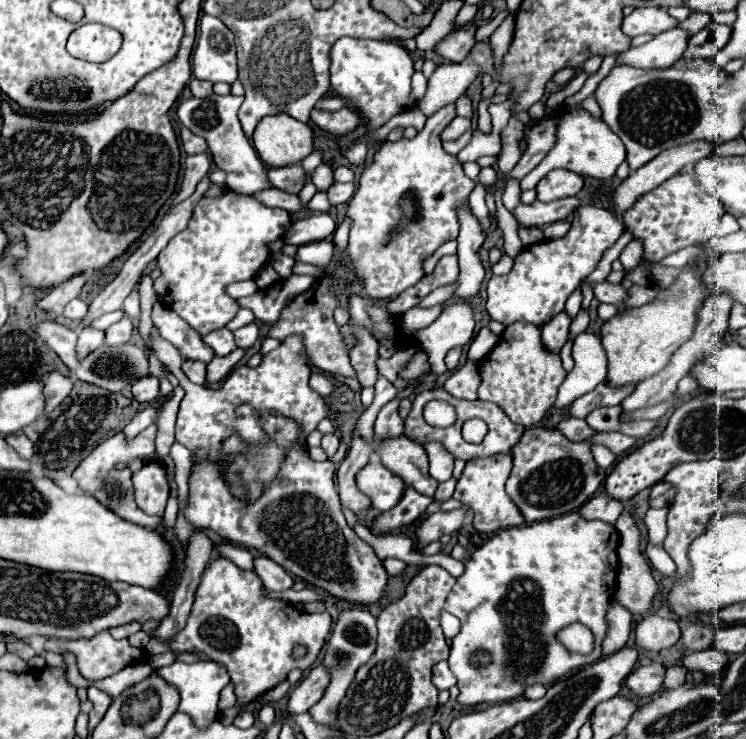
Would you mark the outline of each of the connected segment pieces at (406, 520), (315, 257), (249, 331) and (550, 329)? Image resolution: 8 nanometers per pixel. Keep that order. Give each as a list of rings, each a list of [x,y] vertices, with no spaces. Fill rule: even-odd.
[[[406,488],[404,490],[404,496],[402,500],[388,512],[380,514],[374,522],[374,528],[382,530],[382,532],[388,532],[392,530],[394,526],[406,526],[406,524],[412,524],[418,520],[418,516],[430,506],[432,498],[424,496],[424,494],[418,494],[414,488]]]
[[[318,240],[318,242],[298,246],[298,252],[296,252],[294,260],[326,268],[332,260],[332,252],[334,252],[334,246],[332,246],[330,240]]]
[[[248,324],[248,326],[244,326],[244,328],[238,328],[238,330],[234,332],[234,336],[236,336],[236,346],[248,350],[248,348],[252,348],[254,342],[258,340],[258,328],[256,328],[256,324]]]
[[[560,312],[542,326],[542,340],[548,350],[558,352],[566,344],[570,334],[570,322],[572,322],[570,316],[566,312]]]

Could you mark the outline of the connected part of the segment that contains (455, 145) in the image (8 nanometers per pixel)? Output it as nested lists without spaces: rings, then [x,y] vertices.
[[[468,130],[468,132],[464,132],[458,140],[452,140],[452,142],[442,142],[442,146],[444,146],[444,150],[448,152],[448,154],[458,154],[468,142],[470,142],[470,138],[472,138],[472,130]]]

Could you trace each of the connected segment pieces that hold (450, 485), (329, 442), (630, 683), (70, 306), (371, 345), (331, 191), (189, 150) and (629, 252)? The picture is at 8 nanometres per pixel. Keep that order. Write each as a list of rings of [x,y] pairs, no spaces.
[[[450,478],[448,482],[442,482],[434,494],[434,502],[446,502],[448,498],[452,498],[452,492],[454,492],[454,486],[456,486],[456,480]]]
[[[328,434],[328,436],[322,438],[322,448],[324,448],[324,452],[326,452],[328,458],[332,458],[336,454],[338,444],[340,444],[340,438],[336,434]]]
[[[654,662],[650,666],[638,666],[634,668],[628,678],[626,678],[626,686],[638,696],[638,698],[646,698],[658,692],[662,678],[664,678],[664,670],[666,666],[662,662]]]
[[[80,298],[70,300],[70,302],[66,304],[66,308],[64,308],[64,316],[66,316],[66,318],[72,318],[72,320],[80,320],[80,318],[84,318],[86,312],[88,312],[88,306],[86,306]]]
[[[356,328],[356,348],[350,352],[350,362],[352,368],[356,370],[356,378],[362,384],[362,388],[366,386],[374,386],[378,380],[378,368],[376,368],[376,360],[378,360],[378,342],[364,332],[364,328]]]
[[[334,182],[327,190],[328,199],[333,206],[345,204],[349,201],[356,191],[354,182],[338,183]]]
[[[182,128],[180,130],[180,138],[182,138],[182,146],[184,146],[186,154],[202,154],[202,152],[208,152],[208,146],[206,146],[204,138],[188,132],[188,128]]]
[[[638,238],[632,240],[632,242],[622,250],[622,254],[620,254],[620,262],[622,262],[624,270],[632,270],[634,266],[638,266],[640,260],[642,260],[642,252],[644,252],[642,242],[640,242]]]

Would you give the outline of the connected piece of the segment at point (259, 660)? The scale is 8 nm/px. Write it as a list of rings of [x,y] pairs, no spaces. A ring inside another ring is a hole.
[[[216,558],[202,574],[186,628],[174,636],[168,646],[152,638],[146,650],[150,654],[172,650],[208,656],[210,660],[226,666],[236,686],[238,702],[244,704],[286,680],[286,674],[292,668],[306,670],[322,650],[330,626],[332,618],[328,612],[308,614],[292,608],[292,604],[284,600],[270,600],[264,596],[264,586],[254,572],[246,572],[226,558]],[[296,644],[306,648],[304,658],[292,658]]]

